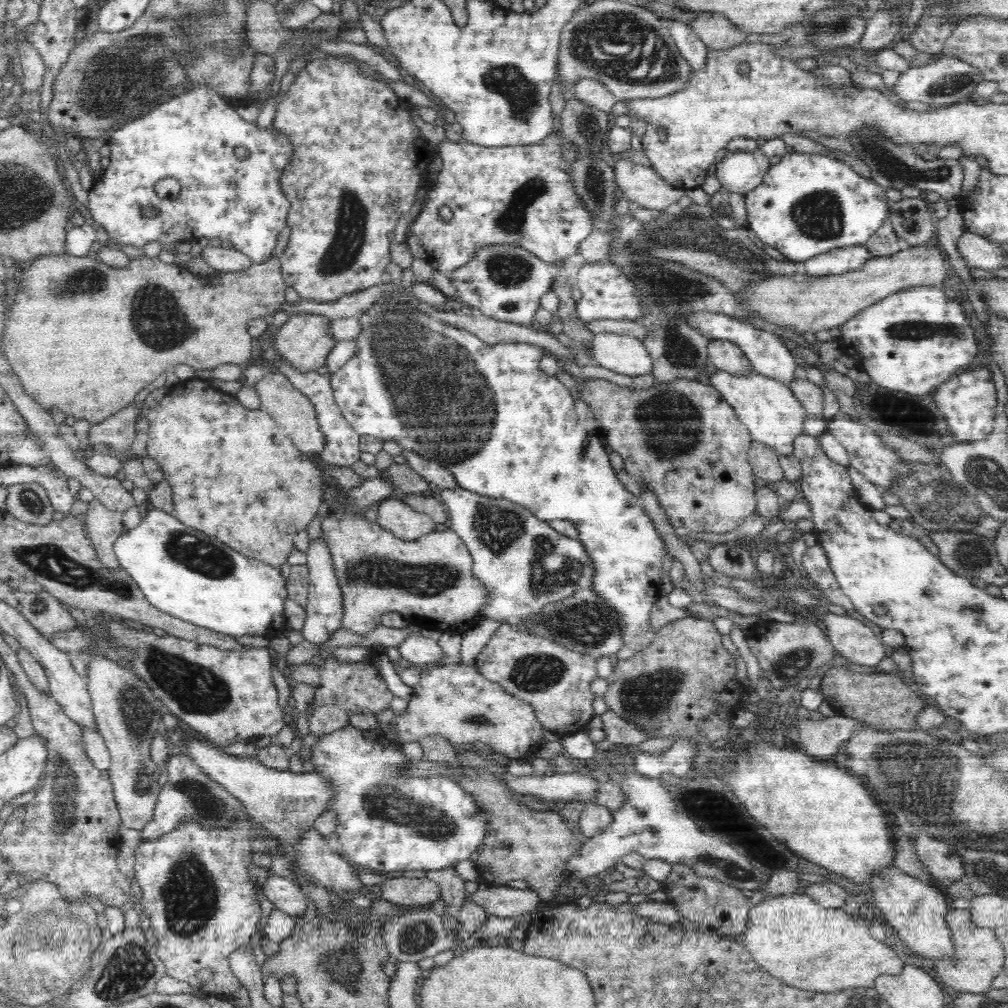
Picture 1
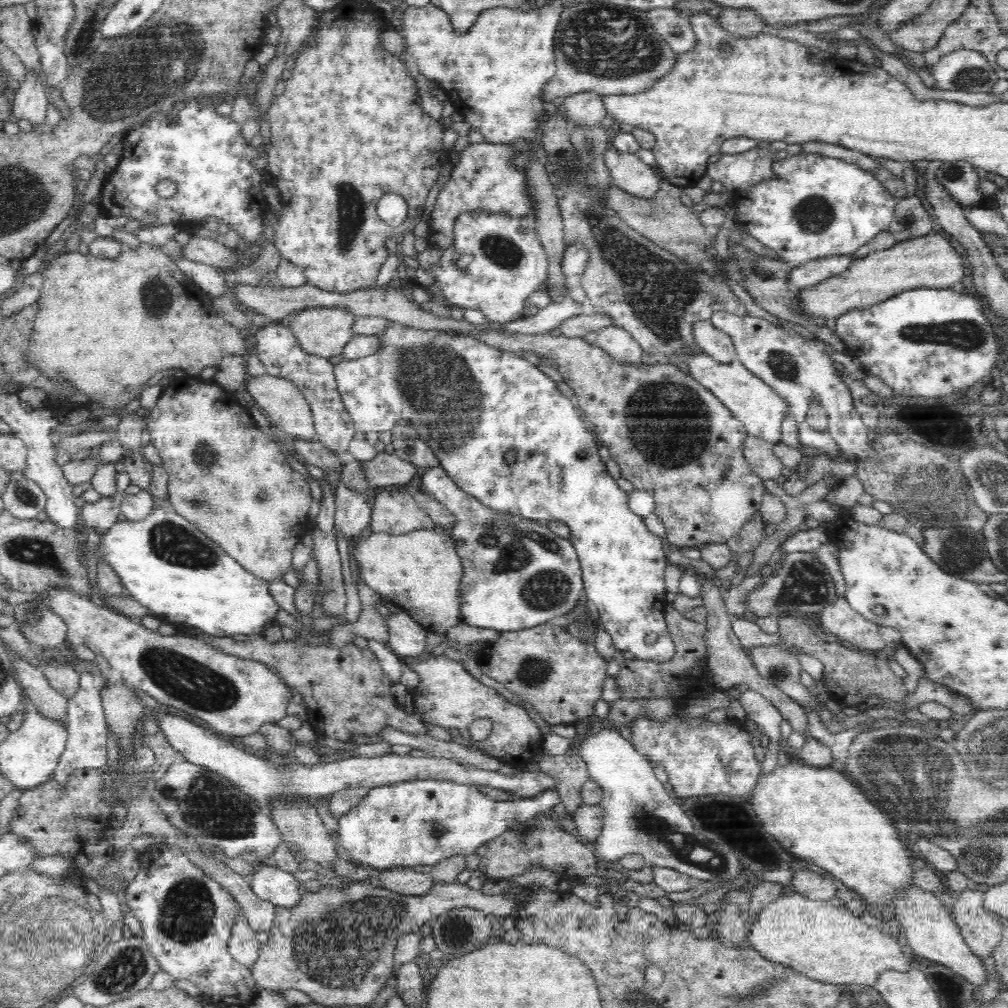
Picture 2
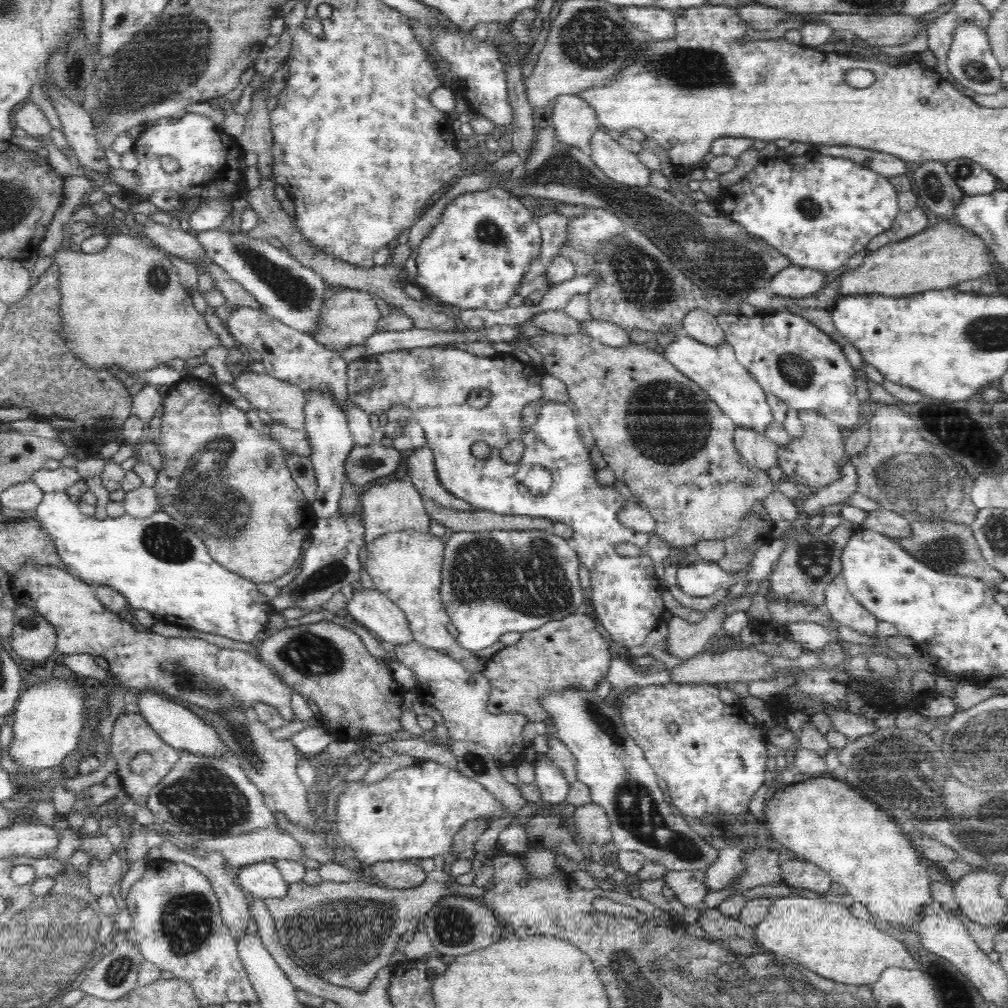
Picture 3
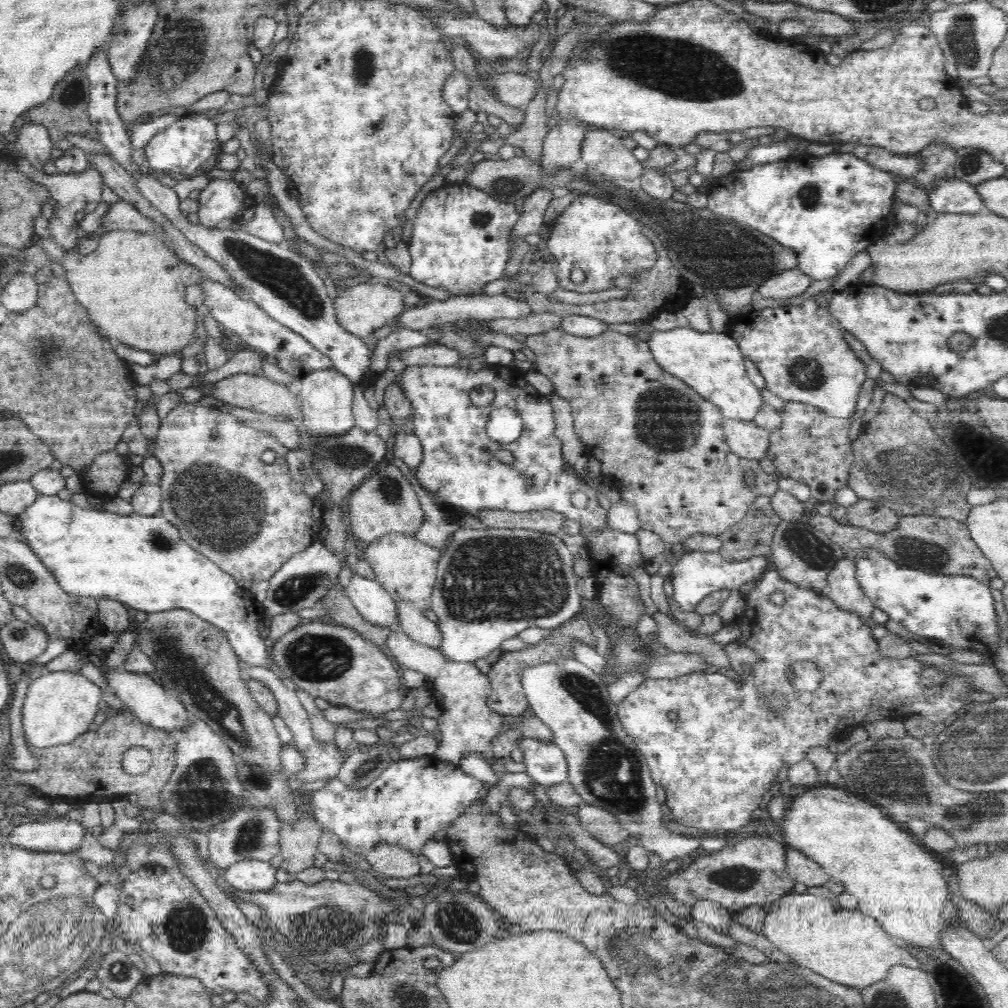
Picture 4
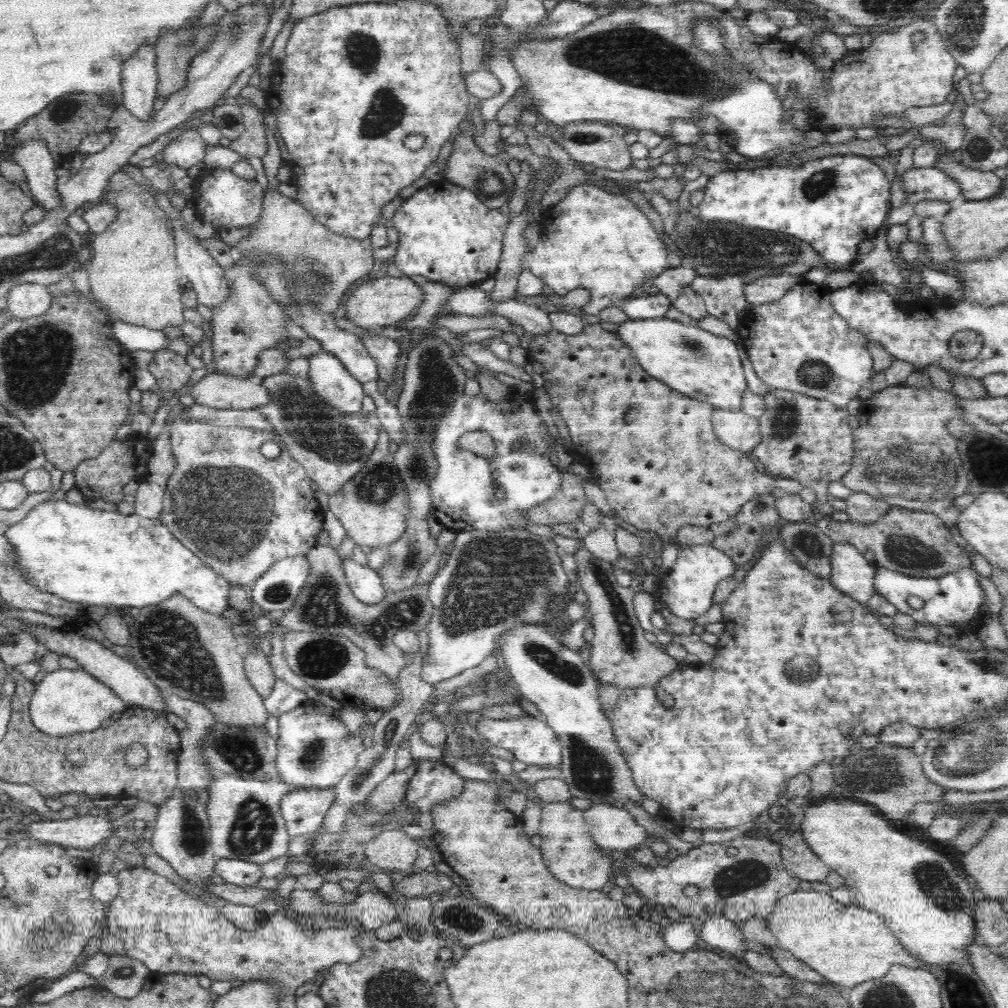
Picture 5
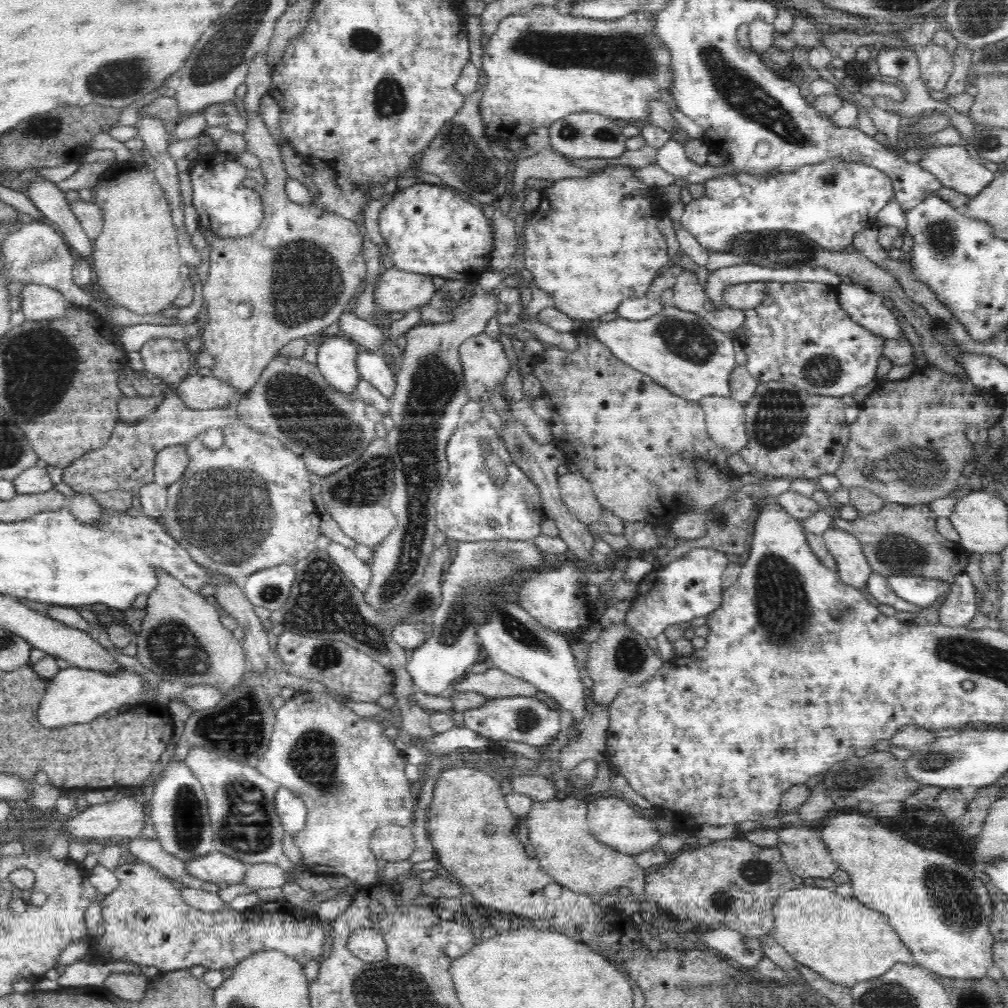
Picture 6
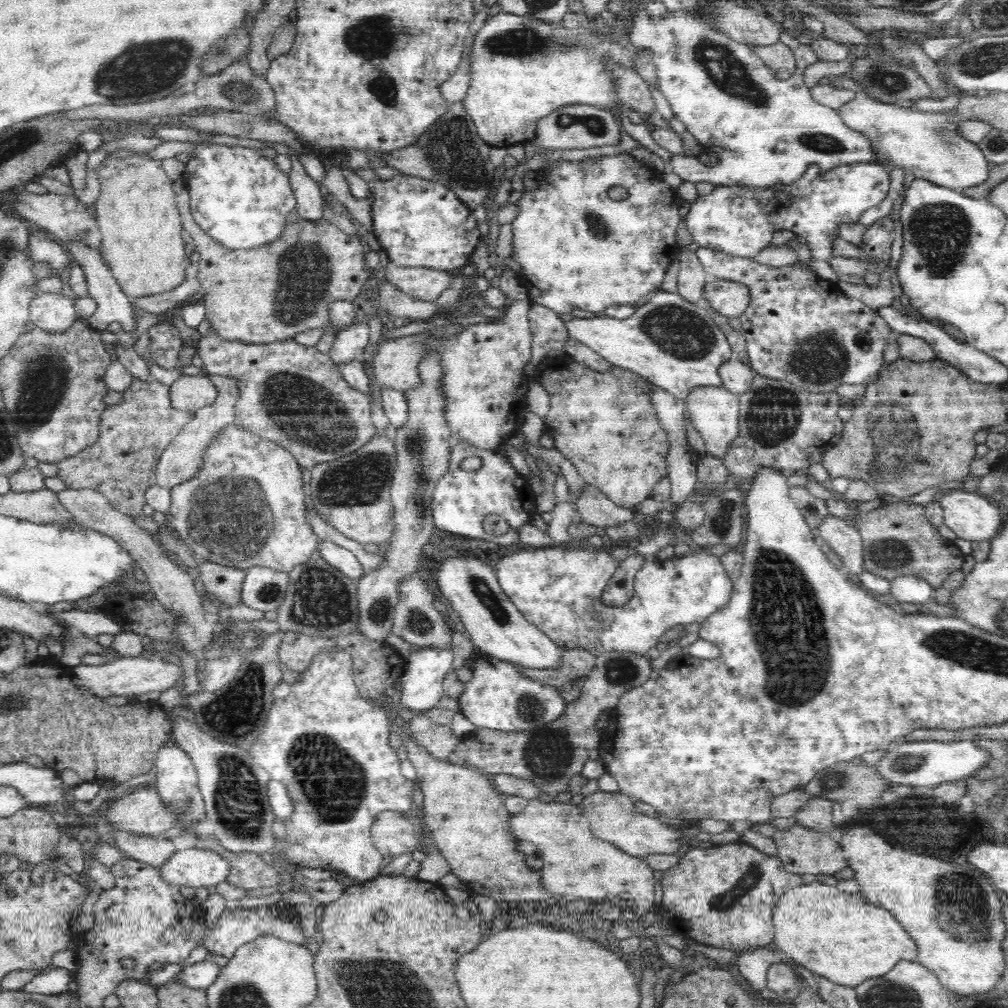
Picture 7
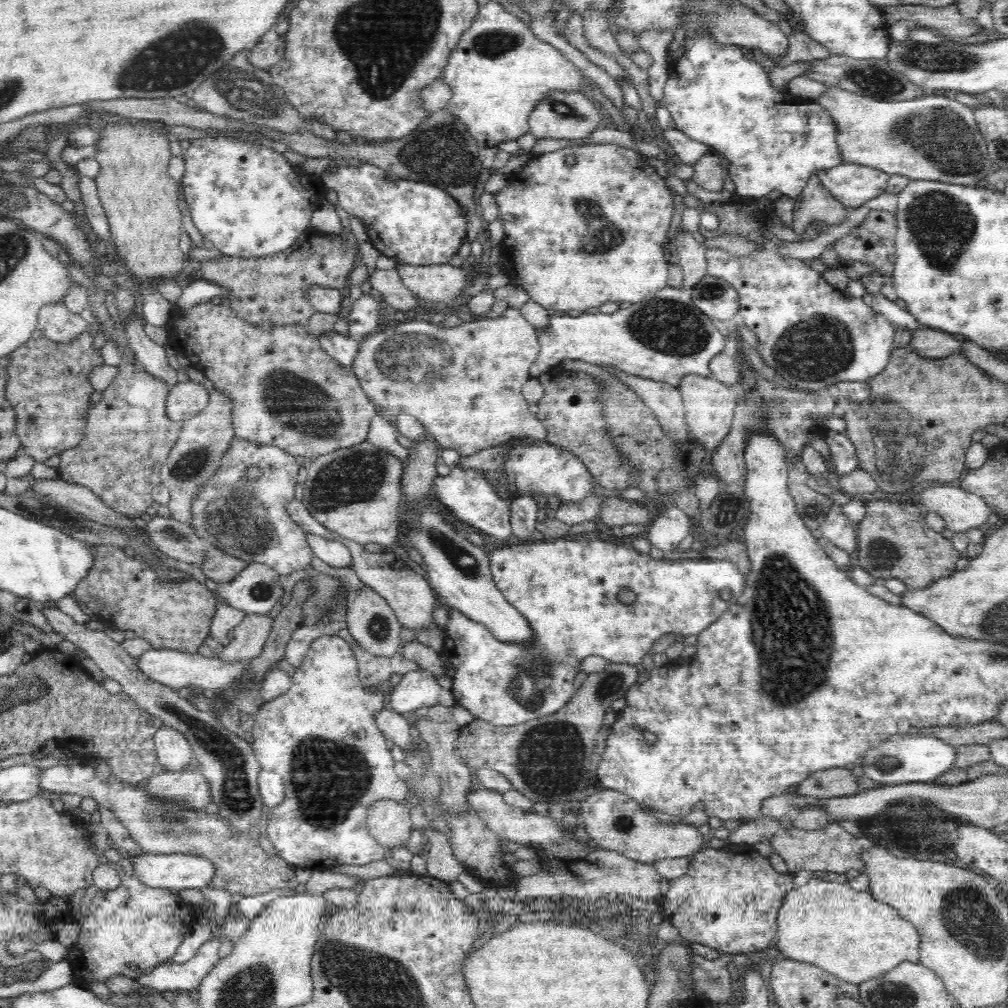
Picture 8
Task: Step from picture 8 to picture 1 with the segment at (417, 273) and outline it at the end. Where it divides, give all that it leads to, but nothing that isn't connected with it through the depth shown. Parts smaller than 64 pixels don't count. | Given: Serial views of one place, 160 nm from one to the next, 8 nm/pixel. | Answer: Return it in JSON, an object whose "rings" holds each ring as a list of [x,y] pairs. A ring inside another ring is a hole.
{"rings":[[[318,314],[292,315],[280,328],[277,328],[275,348],[278,350],[280,357],[286,359],[298,371],[316,371],[326,363],[330,350],[337,343],[336,339],[332,338],[332,335],[326,331],[330,324],[332,324],[332,319]]]}

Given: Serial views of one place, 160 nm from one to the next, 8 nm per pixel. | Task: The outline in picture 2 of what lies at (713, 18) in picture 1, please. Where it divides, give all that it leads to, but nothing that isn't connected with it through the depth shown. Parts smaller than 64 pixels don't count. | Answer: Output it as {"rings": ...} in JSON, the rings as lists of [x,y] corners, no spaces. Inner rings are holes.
{"rings":[[[723,7],[718,21],[727,32],[741,38],[764,34],[766,28],[769,27],[760,19],[760,15],[756,14],[756,11],[746,8]]]}

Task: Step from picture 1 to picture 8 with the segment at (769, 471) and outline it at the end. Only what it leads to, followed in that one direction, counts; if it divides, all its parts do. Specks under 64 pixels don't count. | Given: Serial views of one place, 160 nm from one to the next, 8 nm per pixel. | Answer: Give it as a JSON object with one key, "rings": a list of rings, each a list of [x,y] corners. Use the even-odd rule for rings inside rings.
{"rings":[[[688,375],[684,376],[678,386],[685,408],[685,419],[690,434],[698,439],[708,450],[718,446],[731,431],[735,408],[742,392],[736,386],[728,386],[714,377]]]}

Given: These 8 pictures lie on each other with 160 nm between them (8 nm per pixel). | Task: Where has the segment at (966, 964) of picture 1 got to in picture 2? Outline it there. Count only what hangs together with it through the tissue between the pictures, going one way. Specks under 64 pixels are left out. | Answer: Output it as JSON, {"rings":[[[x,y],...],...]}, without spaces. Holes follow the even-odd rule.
{"rings":[[[976,887],[962,891],[948,908],[970,951],[983,960],[999,946],[1004,920],[982,904],[984,891]]]}

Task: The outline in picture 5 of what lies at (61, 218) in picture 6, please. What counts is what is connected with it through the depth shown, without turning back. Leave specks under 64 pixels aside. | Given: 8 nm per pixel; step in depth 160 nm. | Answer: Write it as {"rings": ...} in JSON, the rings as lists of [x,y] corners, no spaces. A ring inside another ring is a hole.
{"rings":[[[26,140],[15,144],[12,156],[24,169],[33,202],[50,211],[60,208],[62,199],[58,195],[58,178],[55,163],[50,150],[41,140]]]}

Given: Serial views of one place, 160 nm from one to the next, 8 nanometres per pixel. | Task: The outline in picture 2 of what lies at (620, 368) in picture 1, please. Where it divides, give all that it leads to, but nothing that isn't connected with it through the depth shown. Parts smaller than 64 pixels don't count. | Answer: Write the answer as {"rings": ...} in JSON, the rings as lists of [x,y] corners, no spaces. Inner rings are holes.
{"rings":[[[608,325],[597,330],[594,344],[616,359],[616,362],[639,366],[644,353],[640,344],[623,328]]]}

